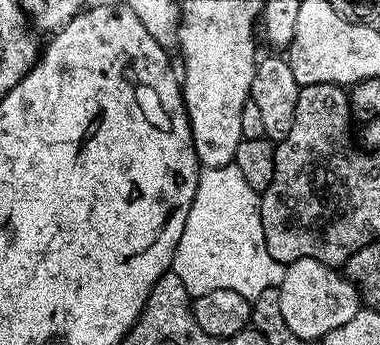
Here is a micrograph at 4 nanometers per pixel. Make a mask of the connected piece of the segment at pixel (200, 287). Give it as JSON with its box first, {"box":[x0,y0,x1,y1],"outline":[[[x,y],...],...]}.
{"box":[171,165,284,301],"outline":[[[234,165],[200,170],[197,193],[185,221],[185,233],[177,241],[171,270],[181,277],[187,294],[198,297],[217,289],[233,289],[252,301],[283,280],[284,264],[269,257],[259,212],[260,192],[249,189],[241,169]]]}

